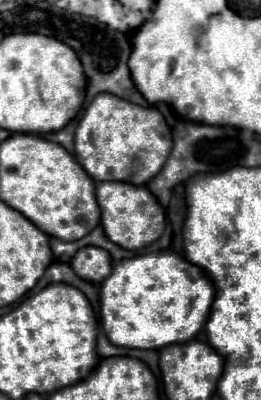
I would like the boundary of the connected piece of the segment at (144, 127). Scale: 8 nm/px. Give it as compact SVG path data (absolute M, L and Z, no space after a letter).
M113 93L97 95L75 131L75 159L95 181L145 185L159 173L171 147L171 129L159 109L129 103Z

